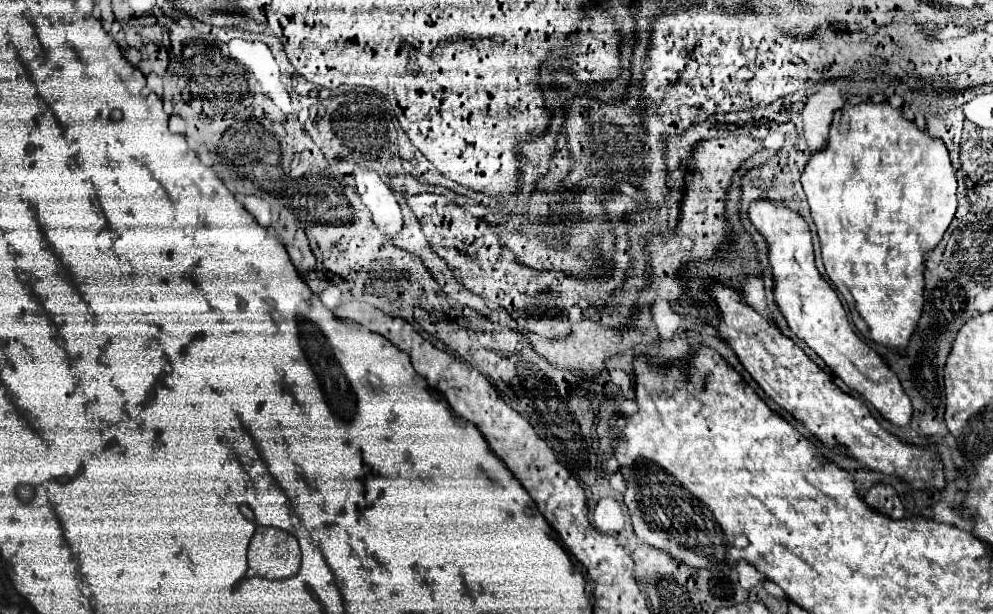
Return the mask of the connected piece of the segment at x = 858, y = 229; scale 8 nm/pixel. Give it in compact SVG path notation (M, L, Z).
M887 103L845 105L835 113L829 145L811 155L801 175L801 185L821 239L823 265L845 297L855 327L865 339L905 353L925 301L925 253L939 245L957 207L957 179L947 147L919 131L915 123L903 117L901 109L893 109Z

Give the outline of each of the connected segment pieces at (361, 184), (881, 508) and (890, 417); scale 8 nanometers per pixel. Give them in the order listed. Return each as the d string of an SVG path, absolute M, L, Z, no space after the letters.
M361 165L355 167L355 181L357 181L357 193L361 195L363 205L373 215L373 223L381 229L385 239L391 241L403 227L401 209L393 191L379 179L377 173Z
M891 485L871 487L871 491L865 495L865 503L871 509L875 509L875 511L891 517L891 519L903 519L905 509L901 505L901 499L899 499L897 491Z
M773 201L751 203L749 219L769 243L769 261L775 279L775 301L785 315L791 331L803 339L831 367L831 371L835 371L835 375L845 381L851 391L869 401L887 421L895 423L897 427L909 425L913 411L897 375L865 341L853 333L837 291L819 275L813 259L811 233L805 219Z

